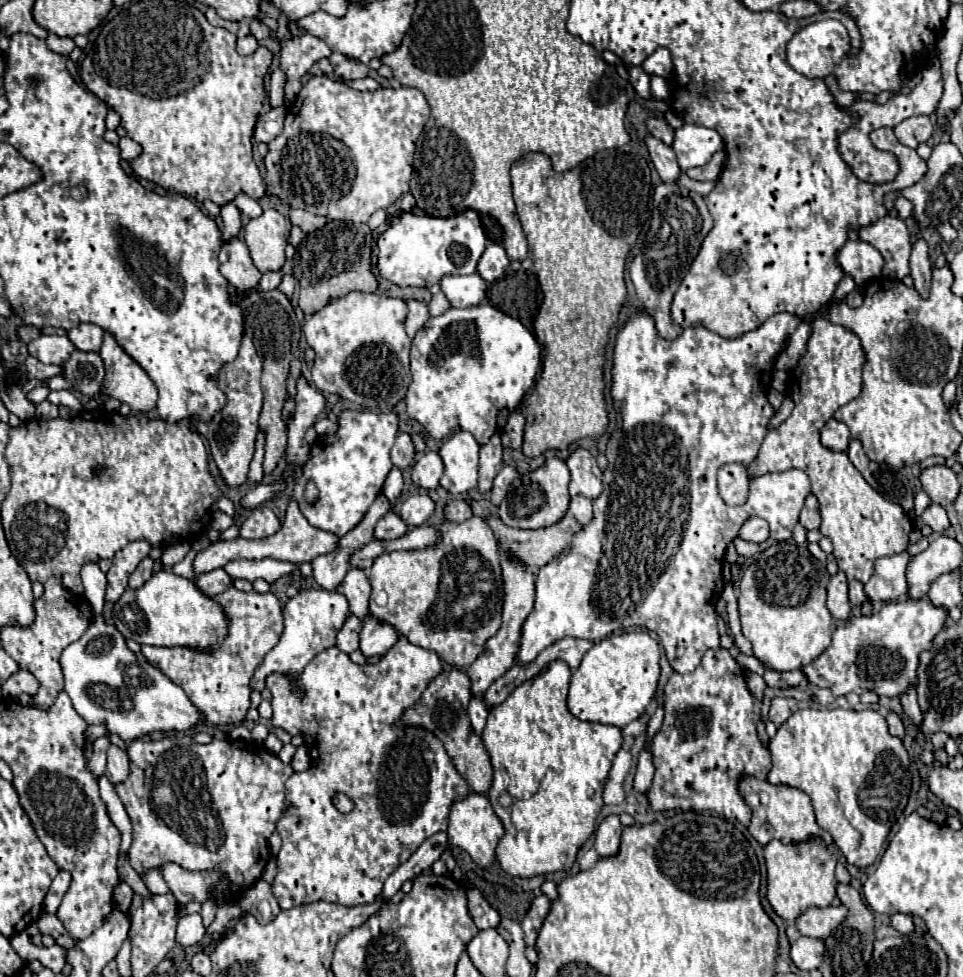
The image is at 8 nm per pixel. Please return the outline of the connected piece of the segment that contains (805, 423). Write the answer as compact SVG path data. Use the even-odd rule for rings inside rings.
M818 317L812 325L808 351L788 377L790 395L796 403L792 415L768 433L752 467L746 469L744 465L728 463L718 469L718 493L726 505L742 505L748 497L750 475L788 471L792 467L806 471L812 481L812 493L820 501L820 531L834 543L838 569L844 571L848 579L866 583L874 575L874 561L878 557L906 551L908 535L914 529L914 523L910 523L898 503L884 499L866 483L846 453L830 451L820 443L820 429L824 423L838 407L858 397L862 389L862 365L864 351L858 337L840 325Z

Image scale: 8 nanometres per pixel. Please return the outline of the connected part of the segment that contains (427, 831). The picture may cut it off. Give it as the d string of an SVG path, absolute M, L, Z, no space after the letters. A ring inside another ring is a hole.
M400 635L398 641L396 641L396 645L386 655L382 655L382 659L376 665L356 665L356 663L352 663L348 659L346 653L342 653L336 647L330 647L330 649L318 653L318 657L314 657L314 661L310 661L310 665L306 665L306 669L302 671L302 675L296 677L296 685L300 687L298 693L292 691L290 679L286 679L282 675L270 675L266 679L266 687L272 693L272 709L274 709L272 725L274 727L282 727L290 735L302 735L304 737L304 743L308 747L310 759L312 759L310 769L306 769L302 773L294 773L286 781L286 799L290 801L290 809L288 809L288 813L276 825L278 833L282 837L282 849L278 853L278 875L276 875L274 883L272 883L272 889L274 889L274 895L278 899L280 909L292 909L292 907L298 907L298 905L304 905L304 903L316 903L316 901L340 903L340 905L346 905L346 907L374 903L380 897L380 893L382 893L382 883L394 873L394 869L398 869L402 863L406 863L410 859L410 855L424 843L424 839L428 839L434 833L438 833L438 831L442 831L442 829L448 827L448 815L450 815L452 803L458 801L458 799L468 797L468 793L470 793L464 777L452 765L450 757L446 755L446 749L444 749L442 741L436 735L432 735L428 729L424 729L424 727L394 727L400 721L400 717L404 715L404 711L408 711L410 707L414 707L414 703L422 697L422 693L428 687L428 683L440 671L442 671L440 658L434 651L422 649L418 645L412 645L410 641L406 641L406 637ZM336 793L344 793L344 795L348 795L352 799L354 809L350 813L340 813L334 807L332 797Z

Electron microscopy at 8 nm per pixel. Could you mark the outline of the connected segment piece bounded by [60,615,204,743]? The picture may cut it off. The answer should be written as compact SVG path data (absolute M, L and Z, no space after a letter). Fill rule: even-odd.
M96 615L88 631L64 649L60 665L64 689L84 721L104 725L108 733L118 735L126 743L154 731L186 731L204 721L204 713L158 667L148 661L144 665L138 663L138 657L126 647L122 633L114 625L108 625L102 615ZM132 677L136 677L136 689L130 685ZM120 689L128 689L132 701L124 701Z

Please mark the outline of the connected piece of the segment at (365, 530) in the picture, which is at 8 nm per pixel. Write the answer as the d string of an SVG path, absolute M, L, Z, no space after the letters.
M380 493L376 497L376 501L370 505L370 509L366 511L366 517L344 537L338 539L338 545L334 551L318 555L312 561L312 569L314 569L314 579L320 587L334 591L344 575L350 569L350 553L354 553L356 549L360 549L360 543L368 545L372 541L372 533L374 533L374 525L380 517L384 517L388 511L392 509L390 501Z

